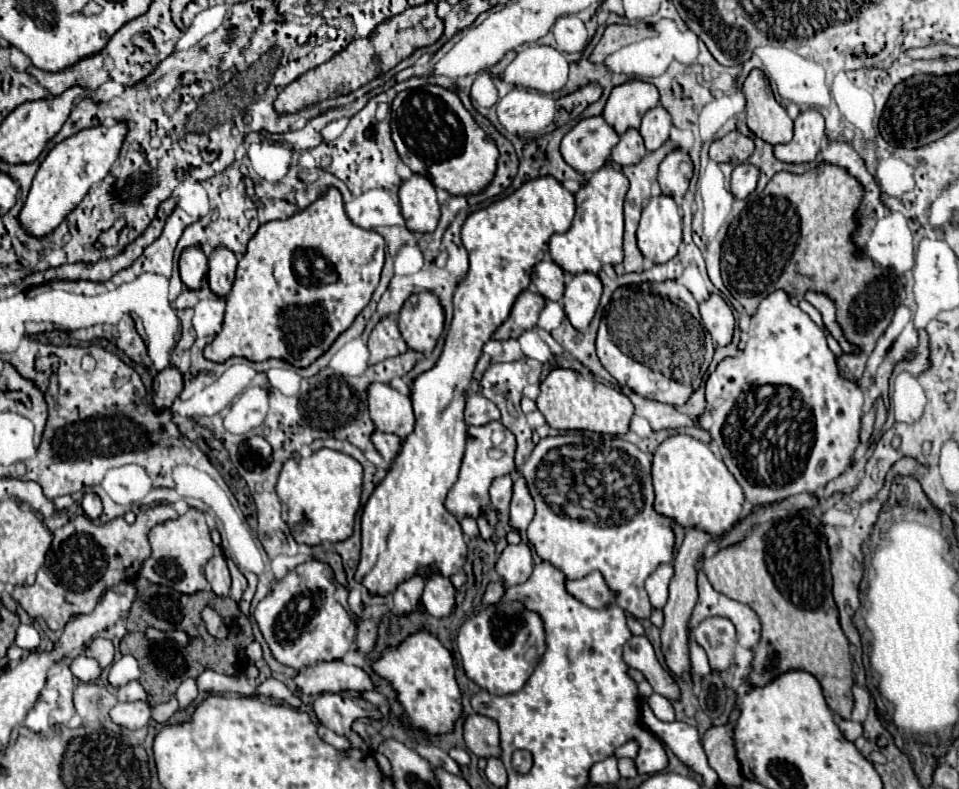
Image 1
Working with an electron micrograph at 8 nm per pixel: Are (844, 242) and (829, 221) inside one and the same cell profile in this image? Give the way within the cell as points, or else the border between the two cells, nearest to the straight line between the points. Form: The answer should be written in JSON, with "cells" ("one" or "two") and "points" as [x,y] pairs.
{"cells":"one","points":[[833,231]]}

